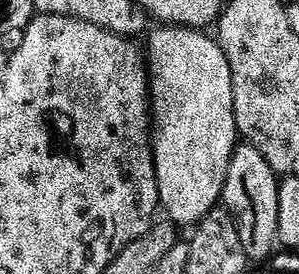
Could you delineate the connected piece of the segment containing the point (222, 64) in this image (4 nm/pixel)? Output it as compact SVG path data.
M161 27L158 33L150 32L147 68L151 98L151 140L153 162L157 172L160 208L164 216L178 227L196 226L213 209L218 208L225 191L229 164L239 144L235 119L233 76L227 55L208 32L192 27Z

